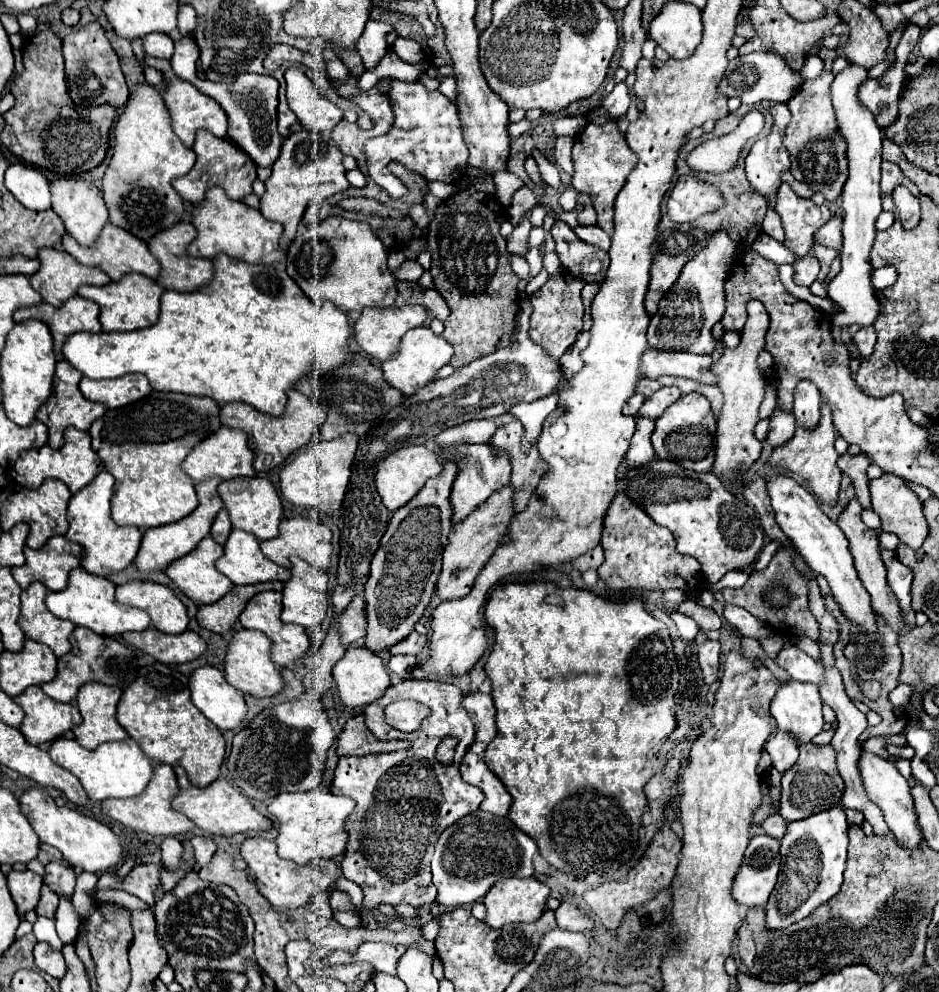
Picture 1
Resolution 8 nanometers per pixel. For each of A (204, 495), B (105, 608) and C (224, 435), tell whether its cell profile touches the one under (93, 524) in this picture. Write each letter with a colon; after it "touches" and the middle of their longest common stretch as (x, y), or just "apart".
A: touches (139, 547)
B: touches (92, 573)
C: apart

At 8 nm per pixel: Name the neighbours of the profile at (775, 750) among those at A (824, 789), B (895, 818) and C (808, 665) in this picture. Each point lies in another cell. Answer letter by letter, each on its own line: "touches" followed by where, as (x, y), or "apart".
A: touches (796, 760)
B: apart
C: apart

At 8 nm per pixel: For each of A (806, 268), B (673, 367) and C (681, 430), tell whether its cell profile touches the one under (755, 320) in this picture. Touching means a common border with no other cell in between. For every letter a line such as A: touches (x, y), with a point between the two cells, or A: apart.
A: apart
B: touches (713, 373)
C: touches (715, 446)

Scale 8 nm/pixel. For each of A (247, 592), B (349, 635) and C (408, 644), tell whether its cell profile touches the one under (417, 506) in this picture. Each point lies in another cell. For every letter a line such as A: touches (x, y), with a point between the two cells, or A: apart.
A: apart
B: touches (365, 614)
C: touches (400, 640)

